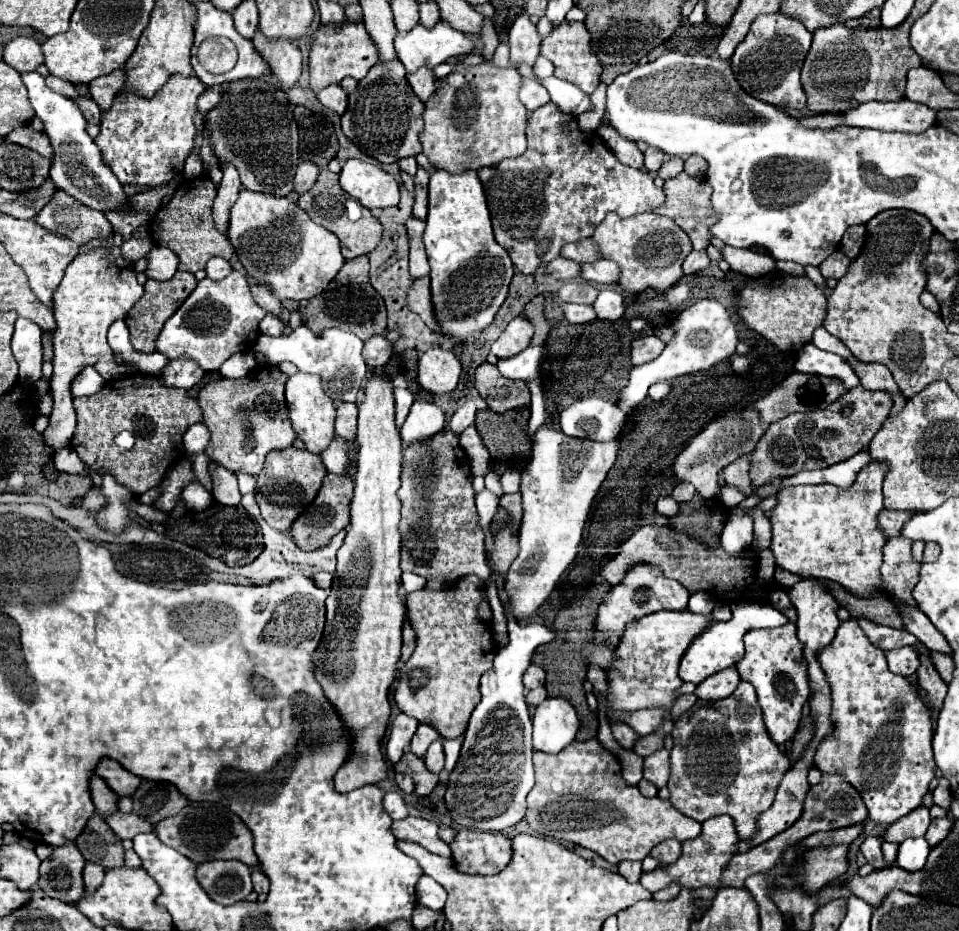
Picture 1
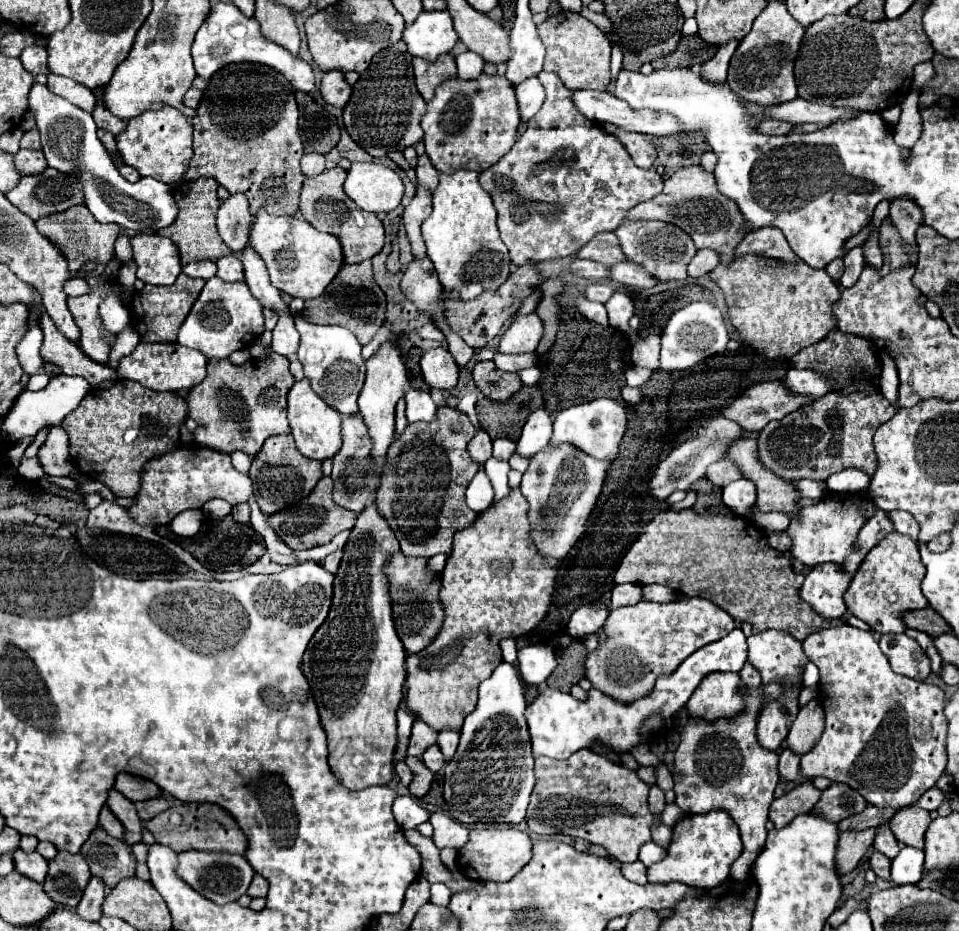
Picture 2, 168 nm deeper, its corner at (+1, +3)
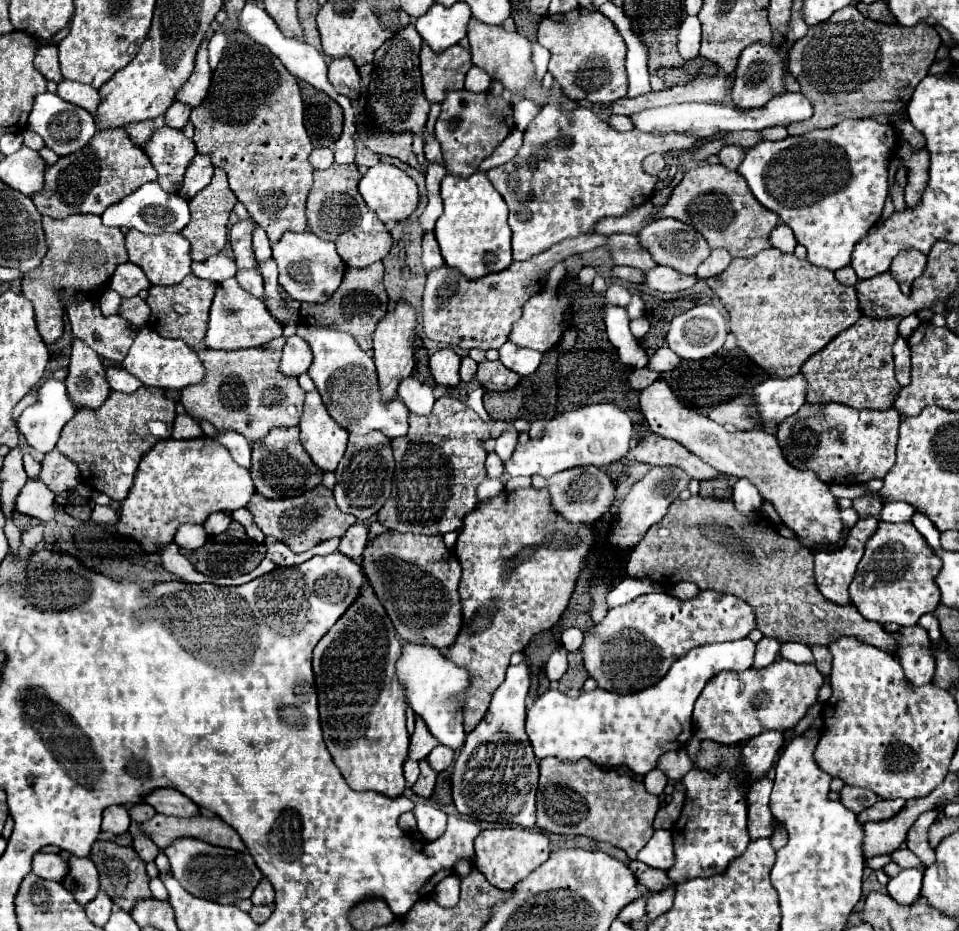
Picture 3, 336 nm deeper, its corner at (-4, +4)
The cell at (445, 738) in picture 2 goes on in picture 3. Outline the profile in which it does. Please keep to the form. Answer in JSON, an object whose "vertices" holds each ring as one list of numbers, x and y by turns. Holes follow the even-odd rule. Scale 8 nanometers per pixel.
{"vertices":[[404,642,402,656,396,664,396,672,406,688,406,702,412,706,412,710,416,706,416,714,426,720,428,730,436,736,436,740,452,750,462,748,466,732,462,728,460,702,468,688,468,672,464,668,458,668,454,662,446,660,444,654,434,646,410,642]]}

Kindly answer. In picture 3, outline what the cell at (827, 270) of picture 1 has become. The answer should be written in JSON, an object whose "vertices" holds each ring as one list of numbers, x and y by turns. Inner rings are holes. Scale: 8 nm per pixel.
{"vertices":[[844,266,844,268,836,270,834,274,836,274,838,282,842,282,842,284,848,284,848,286,854,286,854,284,858,282,858,276,856,276,856,272,852,270,852,266]]}

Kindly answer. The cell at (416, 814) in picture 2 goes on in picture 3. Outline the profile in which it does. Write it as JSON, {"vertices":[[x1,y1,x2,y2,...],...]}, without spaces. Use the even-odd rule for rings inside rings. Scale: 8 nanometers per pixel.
{"vertices":[[414,804,412,812,416,816,418,830,424,834,426,840,436,840,446,830,448,816,440,808,436,808,432,804]]}

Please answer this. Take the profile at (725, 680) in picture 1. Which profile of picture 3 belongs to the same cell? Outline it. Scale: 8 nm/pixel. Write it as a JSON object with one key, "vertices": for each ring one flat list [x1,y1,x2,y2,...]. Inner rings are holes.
{"vertices":[[778,658,764,670,744,670,736,674,719,673,712,678,694,706,694,736,708,738,722,744,738,744,758,736,764,730,790,730,816,702,818,688,824,684,824,676,816,666,794,664]]}

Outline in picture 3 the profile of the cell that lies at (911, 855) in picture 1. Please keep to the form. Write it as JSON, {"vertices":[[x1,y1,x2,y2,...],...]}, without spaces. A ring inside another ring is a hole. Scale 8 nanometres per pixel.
{"vertices":[[904,868,896,878,888,882,888,894,900,904,912,904,922,890,922,870]]}

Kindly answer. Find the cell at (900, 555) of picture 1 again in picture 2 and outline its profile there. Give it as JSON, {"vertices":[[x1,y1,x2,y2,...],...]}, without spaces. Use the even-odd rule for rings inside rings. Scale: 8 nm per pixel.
{"vertices":[[893,531,867,553,843,599,849,613,869,623,875,633,905,633,907,625,903,623,903,615,907,611,923,609,929,605,921,593,923,577,925,567,921,563,917,541]]}

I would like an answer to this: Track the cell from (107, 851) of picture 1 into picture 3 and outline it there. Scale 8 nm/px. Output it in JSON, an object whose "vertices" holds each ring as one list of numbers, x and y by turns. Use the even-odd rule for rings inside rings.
{"vertices":[[98,840,92,846,90,858,92,858,92,862,96,864,96,868,100,872,100,888,122,910,130,912,130,908,138,900,152,896,150,888,148,888,148,874,146,874,146,868,144,868,144,860,130,846,120,846,116,842,112,842,112,840]]}

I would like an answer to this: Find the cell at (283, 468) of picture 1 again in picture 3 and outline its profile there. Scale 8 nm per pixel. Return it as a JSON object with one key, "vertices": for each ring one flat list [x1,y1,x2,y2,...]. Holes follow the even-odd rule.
{"vertices":[[274,428,270,434,252,444,252,478,256,492,264,498,294,498,322,482,322,470,312,462,298,440,298,428]]}

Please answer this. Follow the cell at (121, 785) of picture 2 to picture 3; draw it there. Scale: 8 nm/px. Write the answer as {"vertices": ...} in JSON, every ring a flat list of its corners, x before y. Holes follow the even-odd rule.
{"vertices":[[156,788,150,794,146,794,142,800,154,806,156,812,168,816,194,816,200,812,200,808,190,798,172,788]]}

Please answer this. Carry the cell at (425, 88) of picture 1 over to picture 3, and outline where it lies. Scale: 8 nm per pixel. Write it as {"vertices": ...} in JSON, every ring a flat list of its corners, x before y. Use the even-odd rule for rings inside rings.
{"vertices":[[422,44,420,52,420,70,424,96,430,102,442,102,446,90,462,90,464,76,470,70,472,60,470,52,462,46,450,46,448,50,436,54,428,44]]}

